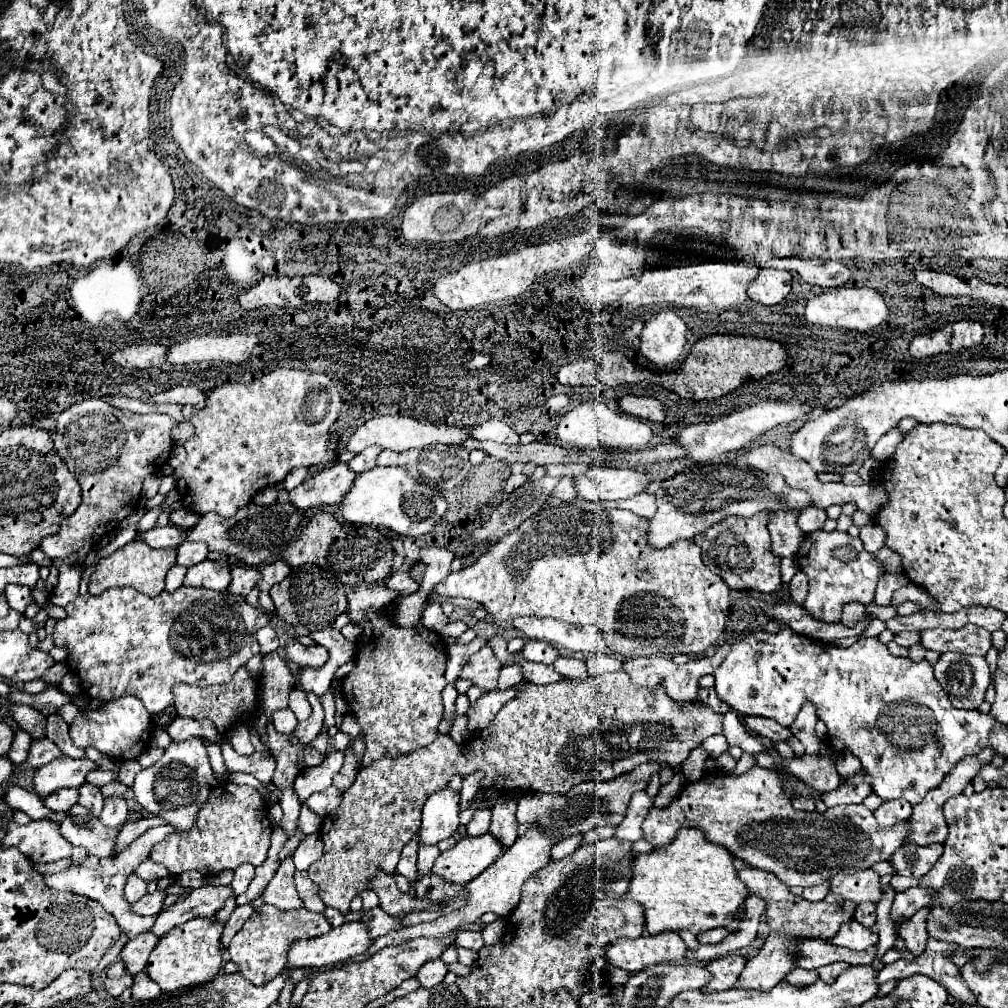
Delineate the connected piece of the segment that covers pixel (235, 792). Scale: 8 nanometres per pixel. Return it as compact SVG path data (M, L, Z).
M232 781L216 785L200 807L196 825L188 831L172 833L164 841L152 847L150 859L168 867L170 875L178 877L188 869L196 869L206 877L218 875L226 869L236 869L242 863L262 865L270 849L270 819L266 799L248 785L236 785Z

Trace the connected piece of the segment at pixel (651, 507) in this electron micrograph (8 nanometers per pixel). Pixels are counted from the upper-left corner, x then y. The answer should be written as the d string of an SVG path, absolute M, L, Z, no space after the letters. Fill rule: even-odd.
M640 493L632 499L624 499L624 501L608 501L604 505L614 507L614 509L628 509L646 519L650 519L656 513L656 497L652 493Z

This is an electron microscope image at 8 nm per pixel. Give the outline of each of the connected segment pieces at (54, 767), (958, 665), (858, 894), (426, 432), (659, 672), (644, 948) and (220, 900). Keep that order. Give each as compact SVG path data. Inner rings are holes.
M62 755L36 771L32 791L38 797L46 797L60 787L76 787L78 789L80 785L86 783L86 775L96 769L98 769L98 763L88 757L72 759L72 757Z
M944 653L940 655L938 663L934 665L934 675L942 683L942 687L956 697L958 695L958 709L978 709L984 701L984 693L990 685L990 669L984 657L964 657L962 653Z
M864 869L854 875L838 873L830 879L830 891L840 893L846 899L852 899L856 903L870 901L878 903L884 889L882 889L882 877L874 869Z
M382 415L382 417L372 417L370 421L366 421L364 425L360 425L354 435L348 441L350 451L360 453L362 449L370 447L370 445L380 445L382 449L390 449L390 451L408 451L414 447L426 447L430 443L446 443L446 445L462 445L468 437L472 435L472 427L462 427L462 425L450 425L450 423L422 423L414 417L402 417L402 415Z
M726 643L722 647L718 647L718 651L712 657L700 657L700 659L690 659L684 665L676 665L672 659L664 659L664 657L634 657L634 659L624 659L624 671L632 677L632 683L636 687L648 687L648 689L658 689L664 687L666 693L672 697L674 703L682 705L682 703L696 703L698 701L698 679L702 675L714 673L716 667L724 661L724 657L730 653L732 645Z
M674 931L638 939L618 939L608 945L608 961L630 973L662 961L684 961L684 953L686 945Z
M204 885L200 889L194 889L186 899L174 903L166 911L162 911L152 929L158 937L162 937L166 931L182 925L187 921L200 917L211 918L224 907L224 901L232 895L232 887L214 887L214 885Z

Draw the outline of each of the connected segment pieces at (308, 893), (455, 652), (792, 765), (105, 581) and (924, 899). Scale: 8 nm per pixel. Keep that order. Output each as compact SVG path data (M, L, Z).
M296 871L294 873L294 883L296 883L296 889L298 889L298 895L304 903L304 907L308 911L318 911L318 913L324 913L326 905L322 903L320 895L318 895L318 885L310 881L308 873L306 871Z
M476 637L470 643L452 643L448 645L448 669L446 669L446 681L452 683L456 681L456 677L460 675L460 669L464 667L464 663L468 661L468 657L472 653L476 653L478 649L482 649L486 645L484 637Z
M804 755L794 759L782 759L784 771L806 783L808 787L826 793L840 785L840 775L836 771L836 765L830 759L824 759L820 755Z
M134 539L134 541L126 543L124 547L120 547L118 551L114 551L114 555L102 557L96 563L94 573L90 575L90 581L88 581L88 593L100 595L108 587L128 585L140 593L156 597L164 591L164 579L172 565L176 565L176 549L152 549L152 547L144 545L144 541Z
M910 887L904 893L896 893L892 903L892 921L898 925L904 917L912 917L918 909L932 905L932 893L928 889Z

